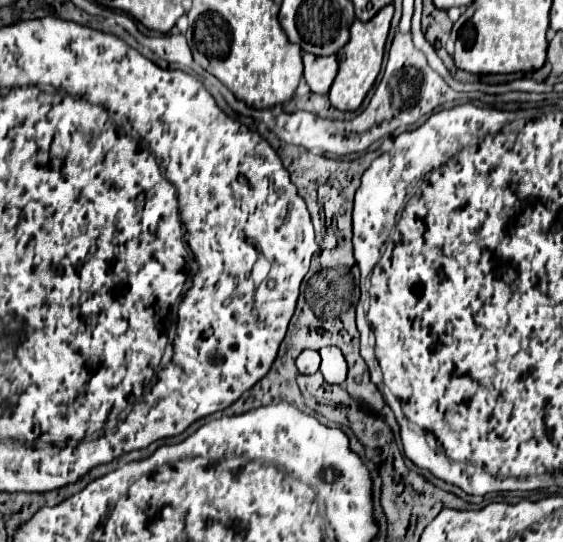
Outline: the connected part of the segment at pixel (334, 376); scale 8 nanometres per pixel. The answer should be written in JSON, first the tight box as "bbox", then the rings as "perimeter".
{"bbox":[321,347,347,383],"perimeter":[[[323,347],[321,353],[321,373],[327,383],[343,383],[347,377],[347,361],[339,347]]]}

